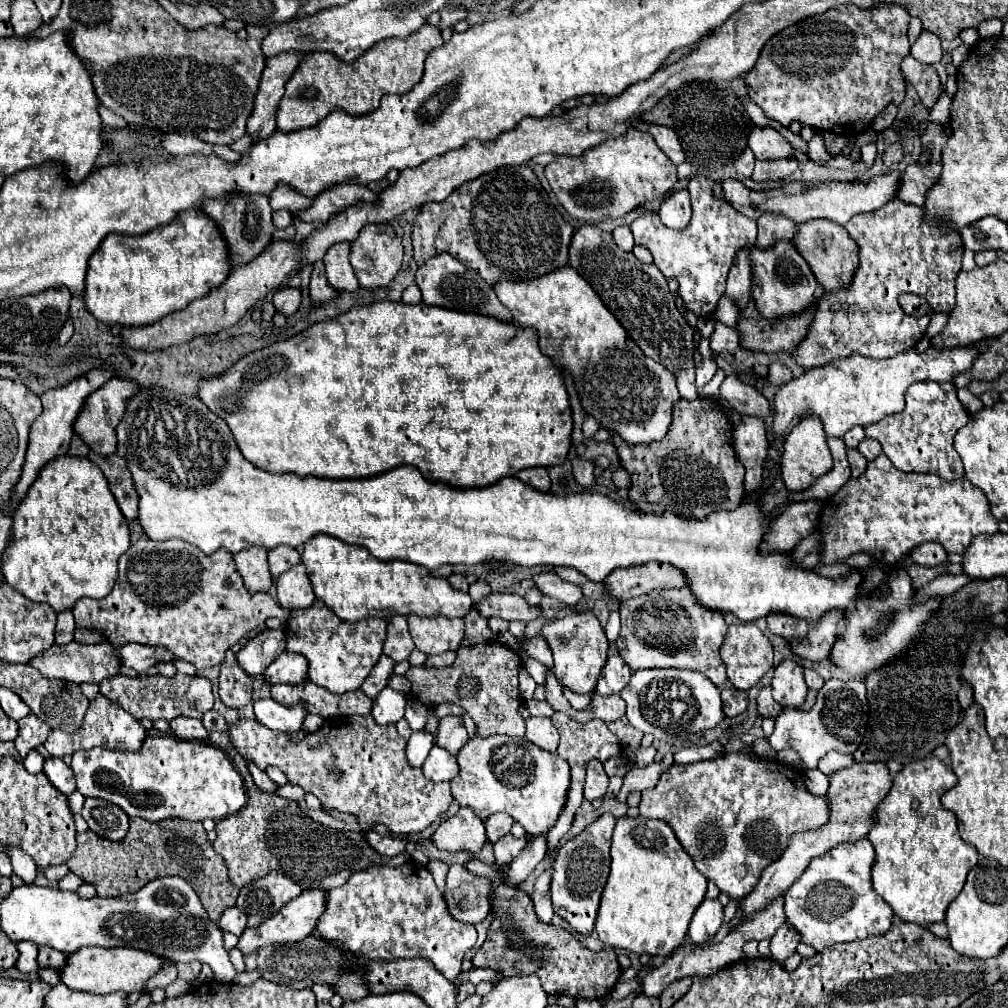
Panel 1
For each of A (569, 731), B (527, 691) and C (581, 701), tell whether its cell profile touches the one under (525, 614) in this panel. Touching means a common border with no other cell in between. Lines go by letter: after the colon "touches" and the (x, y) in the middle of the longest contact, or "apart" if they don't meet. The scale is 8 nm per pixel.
A: apart
B: apart
C: apart

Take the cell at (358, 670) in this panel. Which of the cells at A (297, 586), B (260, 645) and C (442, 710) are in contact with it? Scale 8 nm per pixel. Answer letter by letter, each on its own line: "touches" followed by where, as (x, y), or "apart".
A: touches (302, 607)
B: touches (284, 638)
C: apart

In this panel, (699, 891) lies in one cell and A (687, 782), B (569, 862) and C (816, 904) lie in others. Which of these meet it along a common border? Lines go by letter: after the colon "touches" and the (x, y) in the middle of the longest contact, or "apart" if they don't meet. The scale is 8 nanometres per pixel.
A: touches (679, 842)
B: touches (607, 877)
C: apart

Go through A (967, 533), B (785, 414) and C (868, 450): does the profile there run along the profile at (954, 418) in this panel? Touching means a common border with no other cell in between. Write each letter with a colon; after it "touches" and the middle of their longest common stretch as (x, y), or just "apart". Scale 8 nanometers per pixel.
A: touches (919, 472)
B: touches (904, 398)
C: touches (877, 442)

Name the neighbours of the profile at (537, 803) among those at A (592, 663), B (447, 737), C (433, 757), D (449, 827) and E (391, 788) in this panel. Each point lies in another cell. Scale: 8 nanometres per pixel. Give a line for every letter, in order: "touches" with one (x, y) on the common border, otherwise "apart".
A: apart
B: touches (462, 746)
C: touches (458, 767)
D: touches (475, 812)
E: touches (450, 791)

